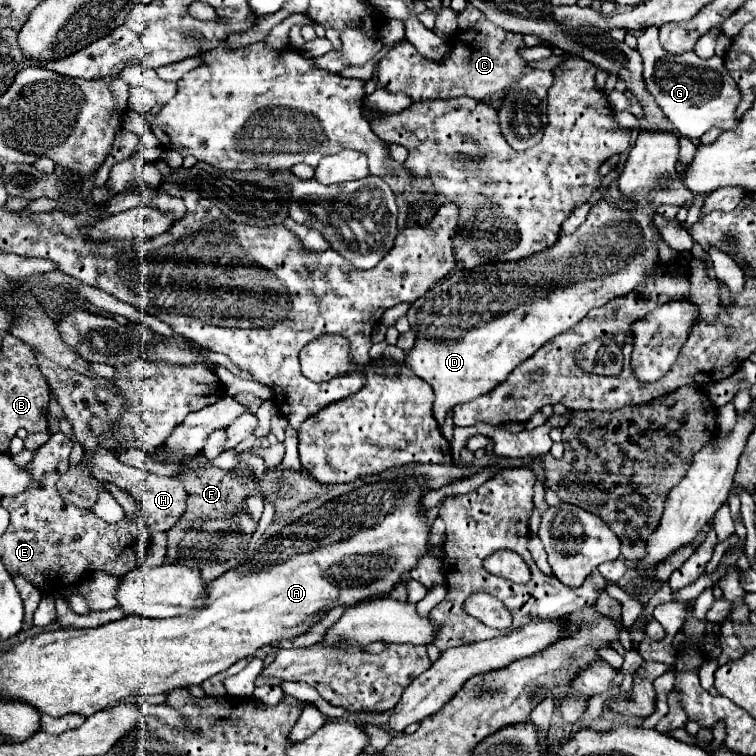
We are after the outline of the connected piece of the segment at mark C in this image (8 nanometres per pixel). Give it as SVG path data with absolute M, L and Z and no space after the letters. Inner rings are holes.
M480 18L476 28L456 30L452 46L444 60L428 60L412 48L404 38L400 40L376 66L378 84L388 92L408 94L412 100L432 100L432 98L458 98L470 96L474 100L484 100L500 90L510 88L528 68L528 62L522 58L522 50L528 48L524 34L508 32L486 18ZM473 42L473 44L464 44Z

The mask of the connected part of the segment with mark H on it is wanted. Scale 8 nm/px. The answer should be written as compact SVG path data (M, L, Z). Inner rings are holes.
M104 448L96 450L96 454L90 462L90 468L92 468L92 474L96 478L118 484L122 490L126 490L134 496L134 500L138 504L138 510L140 510L138 514L144 516L146 522L148 522L148 530L146 530L148 536L152 536L156 532L166 532L168 528L172 528L176 524L176 520L180 518L180 514L184 512L184 508L186 508L186 492L184 492L184 488L180 486L180 482L176 478L160 478L156 474L126 466L112 452L108 452Z

